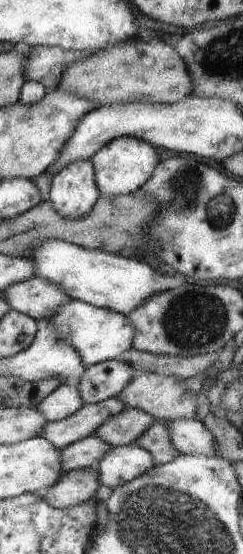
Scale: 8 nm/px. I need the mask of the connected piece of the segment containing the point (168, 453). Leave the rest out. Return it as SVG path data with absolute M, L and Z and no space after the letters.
M157 419L155 425L149 427L139 439L136 445L147 449L153 457L156 465L173 461L178 455L176 447L171 443L169 435L169 420Z

